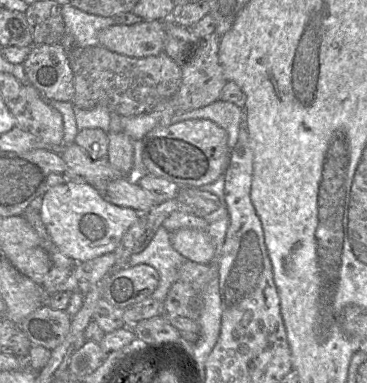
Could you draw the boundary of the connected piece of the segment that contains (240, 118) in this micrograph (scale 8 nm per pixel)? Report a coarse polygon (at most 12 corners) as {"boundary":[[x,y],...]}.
{"boundary":[[217,100],[187,112],[175,112],[169,125],[209,119],[228,133],[232,150],[244,122],[244,110]]}

